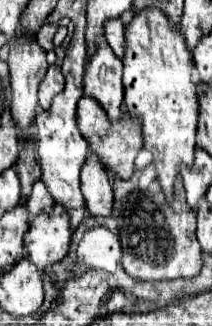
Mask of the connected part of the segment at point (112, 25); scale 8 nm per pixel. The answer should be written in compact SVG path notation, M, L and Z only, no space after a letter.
M116 17L116 19L106 21L104 35L106 35L110 47L114 49L114 53L118 57L122 57L122 51L124 51L124 23L122 23L122 19Z

